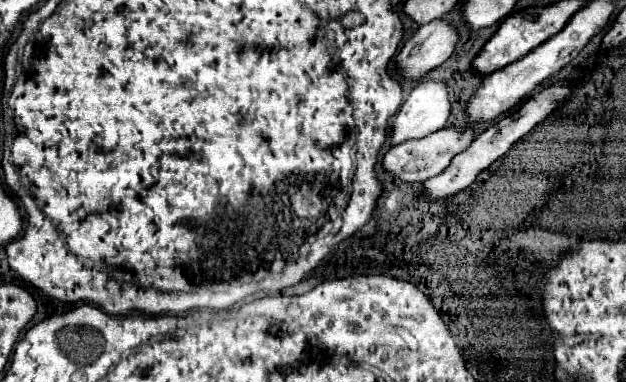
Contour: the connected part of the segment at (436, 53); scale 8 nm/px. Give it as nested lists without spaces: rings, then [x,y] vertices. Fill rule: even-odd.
[[[433,20],[419,26],[419,30],[405,42],[397,54],[397,66],[403,76],[417,80],[435,66],[443,64],[459,40],[457,28],[449,20]]]

